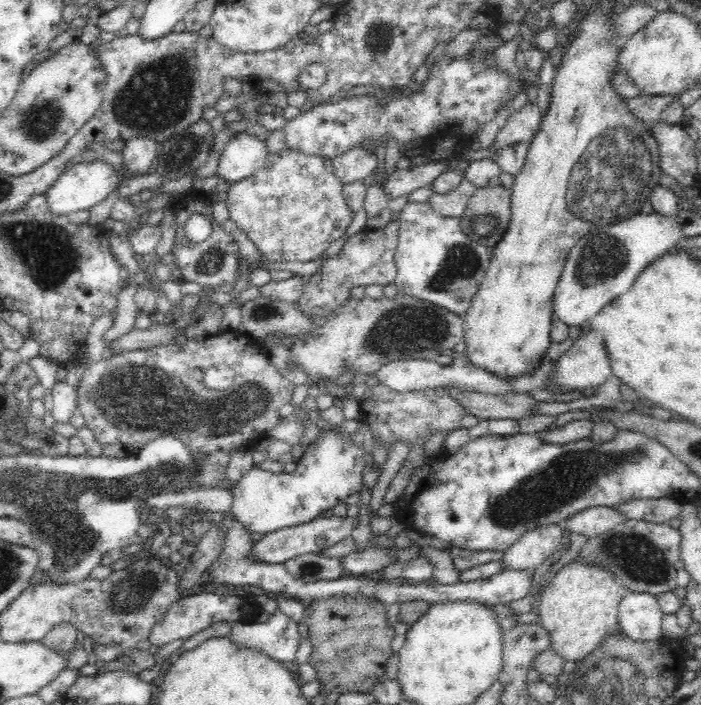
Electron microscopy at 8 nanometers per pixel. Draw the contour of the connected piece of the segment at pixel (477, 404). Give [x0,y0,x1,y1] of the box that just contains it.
[452,389,538,421]

